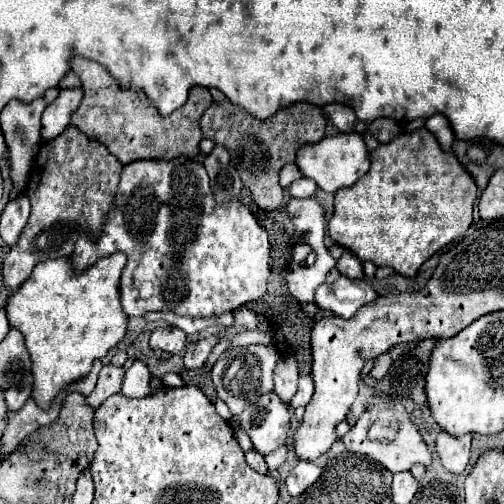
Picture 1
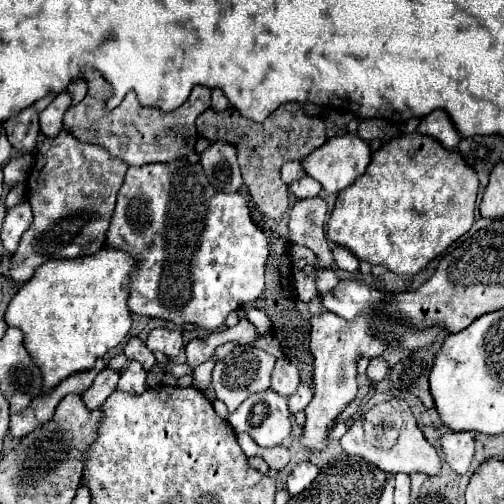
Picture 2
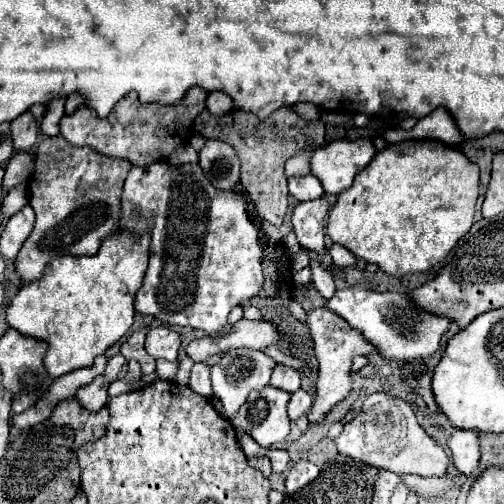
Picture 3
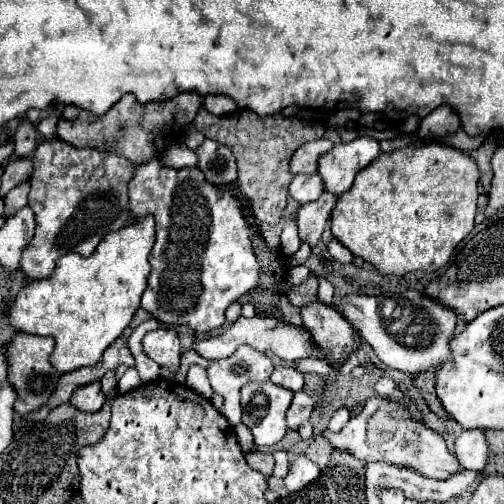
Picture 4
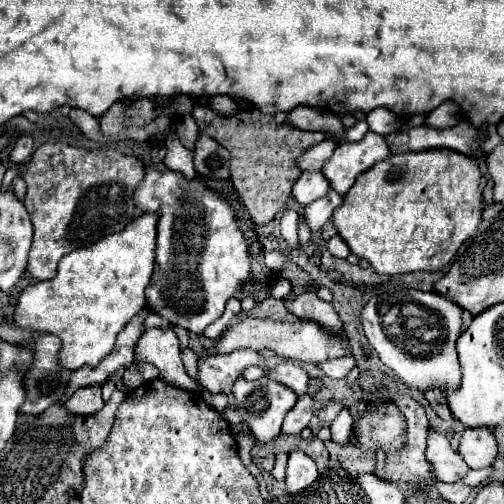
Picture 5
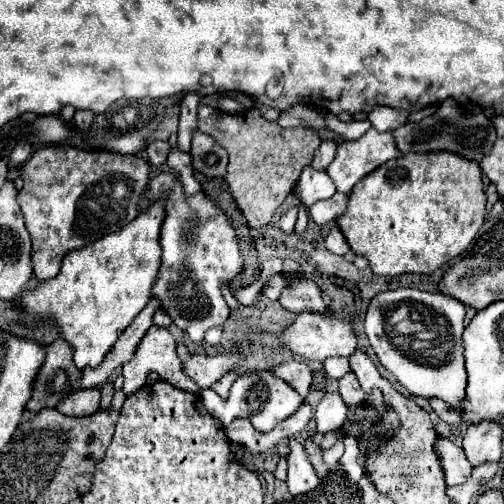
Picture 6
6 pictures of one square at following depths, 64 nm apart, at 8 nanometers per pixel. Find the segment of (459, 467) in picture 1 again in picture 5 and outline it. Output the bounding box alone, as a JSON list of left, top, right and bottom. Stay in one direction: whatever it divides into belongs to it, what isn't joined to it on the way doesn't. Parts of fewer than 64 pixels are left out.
[458,428,498,468]

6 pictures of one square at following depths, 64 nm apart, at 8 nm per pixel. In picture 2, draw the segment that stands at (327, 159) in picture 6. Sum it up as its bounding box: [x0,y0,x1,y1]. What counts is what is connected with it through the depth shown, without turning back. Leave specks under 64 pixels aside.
[282,162,306,184]

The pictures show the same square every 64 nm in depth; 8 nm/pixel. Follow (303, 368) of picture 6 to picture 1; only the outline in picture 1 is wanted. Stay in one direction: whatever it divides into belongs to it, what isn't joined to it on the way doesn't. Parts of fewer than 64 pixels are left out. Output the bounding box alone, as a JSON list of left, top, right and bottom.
[274,358,298,404]

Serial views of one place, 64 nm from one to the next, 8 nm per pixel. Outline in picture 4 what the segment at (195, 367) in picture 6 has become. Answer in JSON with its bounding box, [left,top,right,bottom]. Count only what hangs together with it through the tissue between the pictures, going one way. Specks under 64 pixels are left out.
[208,346,274,426]

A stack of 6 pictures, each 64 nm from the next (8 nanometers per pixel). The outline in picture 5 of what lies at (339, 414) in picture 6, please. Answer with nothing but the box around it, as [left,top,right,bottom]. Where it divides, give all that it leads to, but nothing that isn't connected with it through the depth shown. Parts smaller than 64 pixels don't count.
[318,402,342,426]

